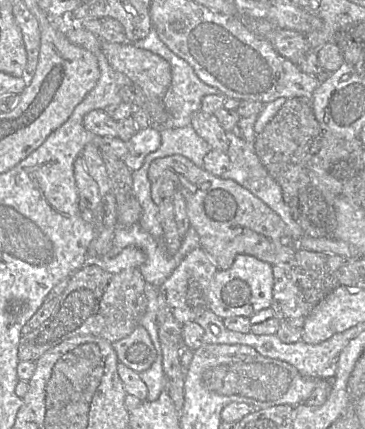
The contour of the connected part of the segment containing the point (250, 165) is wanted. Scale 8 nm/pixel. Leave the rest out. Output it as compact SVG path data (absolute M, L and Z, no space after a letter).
M226 132L229 140L229 148L226 154L230 159L229 169L219 176L222 179L232 179L242 187L249 190L252 194L262 200L271 210L273 210L287 225L295 240L303 237L304 232L297 222L293 219L289 207L285 204L282 196L282 190L279 184L269 175L265 167L260 162L255 153L253 142L247 142L245 139L233 135L233 132Z

